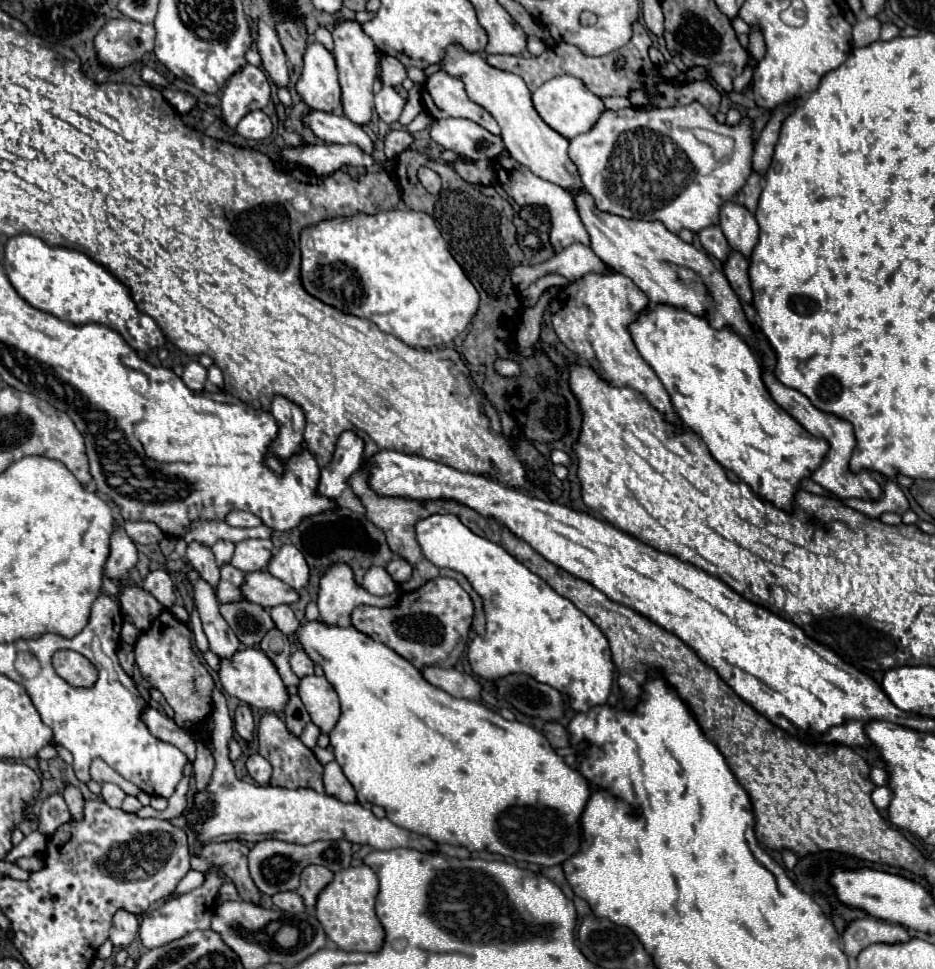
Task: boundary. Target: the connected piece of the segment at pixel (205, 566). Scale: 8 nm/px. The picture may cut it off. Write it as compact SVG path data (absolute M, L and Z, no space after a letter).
M190 543L186 549L186 557L192 563L192 567L198 571L200 579L204 579L206 583L210 583L216 589L216 585L220 581L220 569L214 561L210 547L204 547L200 543Z

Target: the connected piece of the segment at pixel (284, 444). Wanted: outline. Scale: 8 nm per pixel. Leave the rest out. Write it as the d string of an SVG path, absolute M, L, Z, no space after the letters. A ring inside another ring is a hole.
M276 395L272 401L272 415L280 423L278 439L272 443L268 451L268 465L274 471L282 471L282 461L300 451L300 441L303 441L306 417L304 411L294 405L290 399Z

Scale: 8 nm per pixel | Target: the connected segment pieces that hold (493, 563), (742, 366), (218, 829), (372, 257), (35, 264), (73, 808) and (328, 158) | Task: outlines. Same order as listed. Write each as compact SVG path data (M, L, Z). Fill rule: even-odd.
M454 515L418 521L416 537L428 561L466 575L484 599L486 633L468 647L468 661L478 677L494 683L514 673L530 675L566 695L576 713L606 703L614 681L612 651L604 633L572 601L552 591L500 545L474 535Z
M658 303L642 309L630 323L630 333L636 349L644 361L654 369L664 383L674 411L700 439L708 445L712 457L726 469L732 469L744 483L748 483L762 499L768 499L780 509L792 509L792 497L800 489L800 479L812 475L828 451L828 443L810 435L798 421L794 421L766 391L762 369L750 345L730 327L716 331L708 315L692 315L686 309Z
M214 687L212 691L212 717L214 717L214 757L216 757L216 769L212 775L212 783L208 785L206 791L196 793L194 797L194 813L188 815L188 819L198 819L196 831L198 839L202 843L218 843L218 841L260 841L266 839L266 835L286 841L286 843L314 843L320 839L326 841L336 841L336 839L346 839L350 843L358 845L370 845L378 851L388 851L396 847L412 847L416 851L430 851L436 853L438 845L428 839L428 837L418 837L416 833L396 827L392 821L378 819L374 813L360 803L342 803L334 795L328 793L318 793L314 789L284 789L284 787L260 787L260 785L250 785L244 781L238 781L234 775L234 765L228 759L228 741L232 739L232 719L228 715L226 707L226 697L224 693ZM212 801L214 815L206 821L200 819L200 809Z
M382 211L376 215L368 215L368 213L356 213L352 217L332 217L332 219L322 219L318 225L306 225L300 233L300 251L302 251L302 265L300 265L300 281L302 287L306 289L306 293L310 293L312 297L320 299L322 303L348 313L348 315L356 315L356 317L364 317L374 321L382 331L396 335L398 339L402 339L406 345L410 347L422 347L422 349L430 349L430 347L442 347L446 343L450 343L454 337L458 337L466 325L472 321L472 315L476 313L478 307L478 295L476 289L472 287L472 283L468 281L468 277L464 275L462 267L452 259L434 219L426 213L416 213L416 211Z
M22 233L10 237L4 253L4 269L18 291L32 307L42 309L62 321L70 323L102 323L118 331L126 343L144 353L150 349L158 349L166 343L166 335L160 325L138 311L132 295L124 283L120 283L106 267L84 255L82 251L70 247L52 247L44 243L40 237Z
M66 785L62 797L64 797L64 801L66 801L68 809L70 809L72 819L74 821L82 821L84 819L84 797L82 797L82 793L76 787Z
M302 145L286 147L282 151L284 163L304 163L316 175L330 175L332 171L350 165L350 167L369 167L374 159L364 153L358 145Z

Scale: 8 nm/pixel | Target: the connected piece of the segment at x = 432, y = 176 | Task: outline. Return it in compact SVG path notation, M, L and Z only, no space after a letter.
M420 167L420 181L422 181L422 185L428 193L438 193L440 191L440 177L430 167Z

